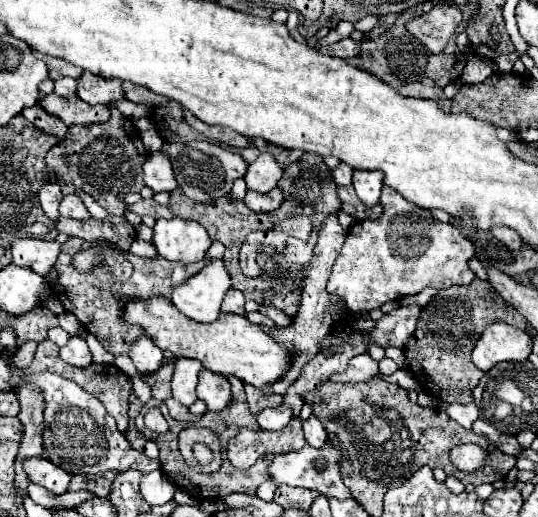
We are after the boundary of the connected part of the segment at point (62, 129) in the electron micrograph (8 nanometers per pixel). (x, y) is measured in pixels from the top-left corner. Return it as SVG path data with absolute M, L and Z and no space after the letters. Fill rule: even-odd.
M39 103L33 105L33 107L23 109L21 115L23 115L25 119L29 119L35 127L39 127L41 131L45 131L47 135L53 135L53 137L57 137L59 141L65 139L67 125L65 125L61 119L57 119L57 117L53 117L53 115L49 115L49 113L45 113Z

